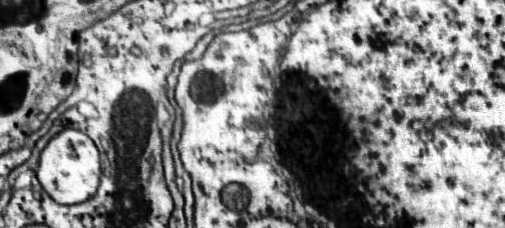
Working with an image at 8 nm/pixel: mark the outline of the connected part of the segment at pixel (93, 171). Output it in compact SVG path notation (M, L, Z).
M65 128L59 134L55 134L45 150L41 152L39 166L37 166L37 178L43 186L43 190L59 204L81 204L95 196L101 176L101 164L99 164L99 150L93 144L93 140L83 134L81 130Z

